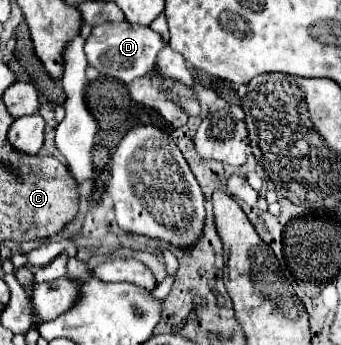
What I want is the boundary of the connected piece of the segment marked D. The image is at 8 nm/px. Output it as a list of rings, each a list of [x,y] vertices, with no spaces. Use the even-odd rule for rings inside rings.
[[[101,23],[91,29],[91,35],[85,41],[85,55],[91,67],[107,77],[115,77],[123,83],[131,83],[137,77],[147,75],[153,69],[155,57],[161,51],[163,41],[161,35],[151,27],[143,27],[139,23]]]

